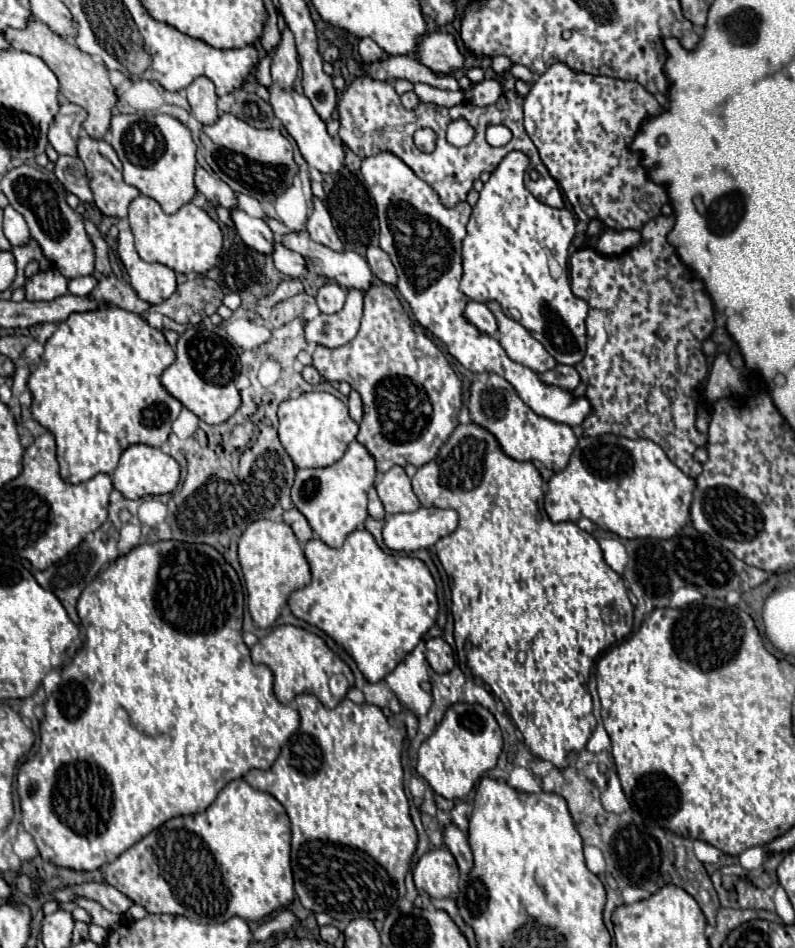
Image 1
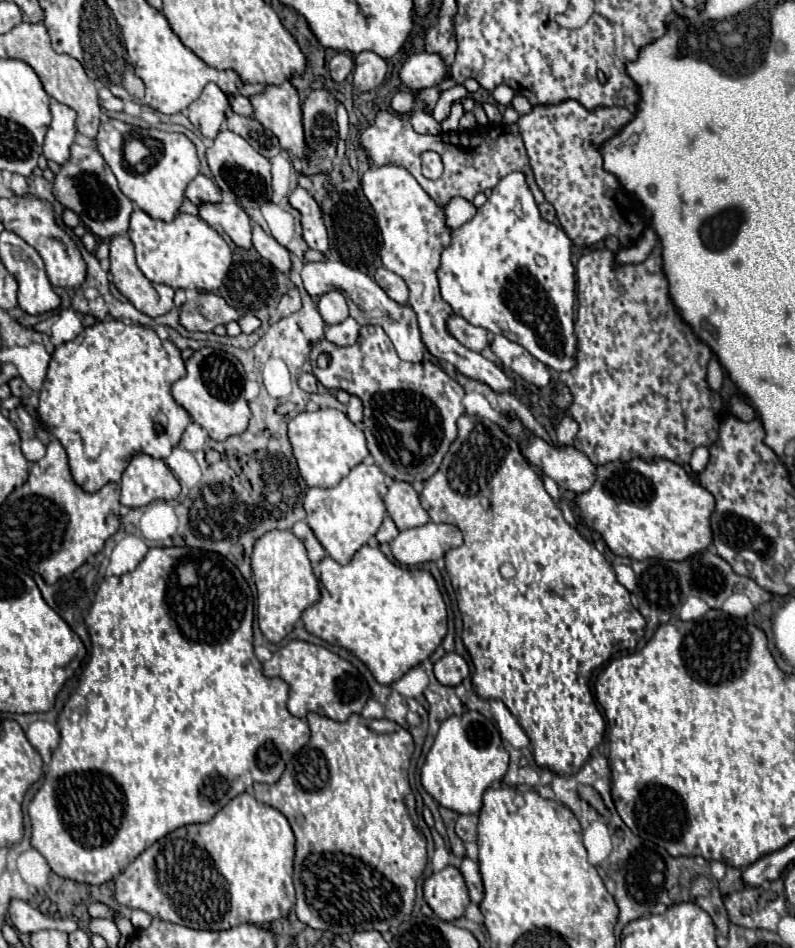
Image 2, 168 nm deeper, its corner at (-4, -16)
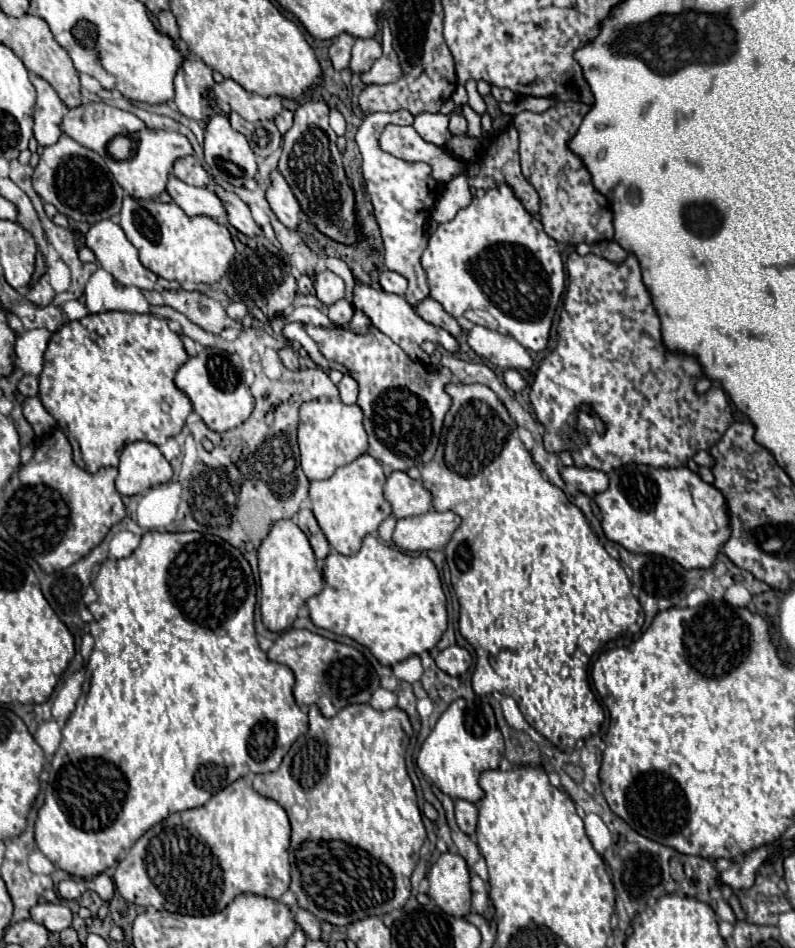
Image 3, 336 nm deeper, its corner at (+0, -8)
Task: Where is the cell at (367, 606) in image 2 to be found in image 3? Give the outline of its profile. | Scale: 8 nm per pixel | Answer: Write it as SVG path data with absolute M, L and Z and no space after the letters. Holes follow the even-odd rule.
M365 536L361 550L355 556L343 556L331 550L325 558L323 578L323 590L307 600L311 622L317 628L331 630L339 636L349 636L351 640L369 648L369 652L383 666L395 666L413 654L417 656L435 648L441 634L447 630L445 594L441 590L437 568L427 556L407 556L397 548L389 548L375 536Z

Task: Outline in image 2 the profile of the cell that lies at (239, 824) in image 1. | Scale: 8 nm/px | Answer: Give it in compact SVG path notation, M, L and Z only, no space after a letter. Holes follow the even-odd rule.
M243 792L227 802L209 822L177 828L143 850L115 880L115 898L123 908L143 910L153 918L195 930L229 930L239 924L269 924L295 904L293 884L295 836L287 818Z

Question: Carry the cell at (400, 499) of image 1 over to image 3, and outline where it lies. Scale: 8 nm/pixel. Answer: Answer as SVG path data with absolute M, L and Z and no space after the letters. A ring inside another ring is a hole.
M393 472L387 478L385 498L391 504L395 518L419 516L431 508L431 494L421 486L421 482L409 478L405 472Z

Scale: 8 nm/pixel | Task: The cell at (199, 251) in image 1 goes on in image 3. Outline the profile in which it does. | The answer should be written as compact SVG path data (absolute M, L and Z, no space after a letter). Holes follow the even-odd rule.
M125 196L121 208L121 228L129 242L137 248L141 264L165 280L215 284L227 272L235 254L231 234L225 226L207 216L189 218L175 202L163 204Z

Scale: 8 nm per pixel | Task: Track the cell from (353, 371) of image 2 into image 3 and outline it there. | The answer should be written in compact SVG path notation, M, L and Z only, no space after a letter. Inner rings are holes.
M293 322L283 328L283 336L287 340L297 340L309 352L309 358L323 370L337 368L357 380L357 404L363 410L369 454L383 464L385 472L407 472L415 464L421 468L433 458L443 418L451 408L451 396L445 392L445 386L453 380L451 370L439 368L435 372L413 362L391 338L373 326L363 334L355 334L345 328L323 328Z

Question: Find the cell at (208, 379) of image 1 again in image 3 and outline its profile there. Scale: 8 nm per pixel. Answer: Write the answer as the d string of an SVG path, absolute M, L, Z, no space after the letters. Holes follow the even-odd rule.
M203 348L197 356L189 358L175 374L175 386L187 394L193 410L201 416L207 428L215 432L225 432L243 424L253 410L253 396L247 384L241 380L233 360L229 366L229 352L217 348Z

